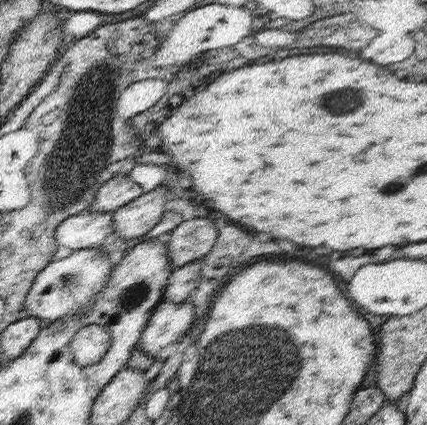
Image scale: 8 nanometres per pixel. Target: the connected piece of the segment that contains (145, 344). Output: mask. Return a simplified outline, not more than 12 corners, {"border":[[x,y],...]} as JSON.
{"border":[[161,300],[139,345],[145,354],[181,341],[195,320],[192,303]]}

